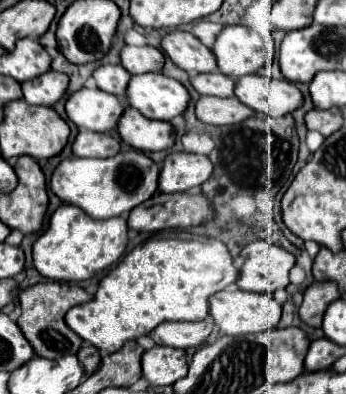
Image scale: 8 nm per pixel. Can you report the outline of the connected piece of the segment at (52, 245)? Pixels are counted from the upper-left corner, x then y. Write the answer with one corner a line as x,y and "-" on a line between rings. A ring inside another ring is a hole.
61,204
51,214
47,230
33,242
33,266
41,276
49,280
81,282
117,262
125,250
125,244
127,244
125,216
93,220
87,214
83,214
81,208

